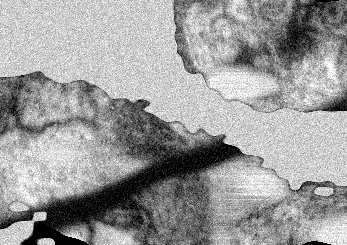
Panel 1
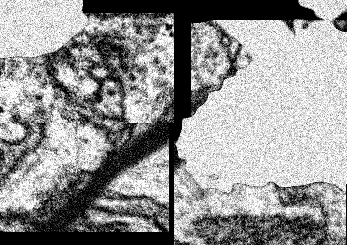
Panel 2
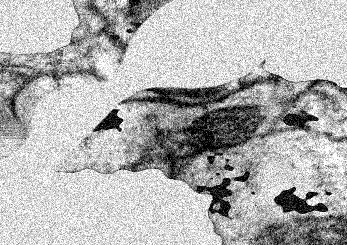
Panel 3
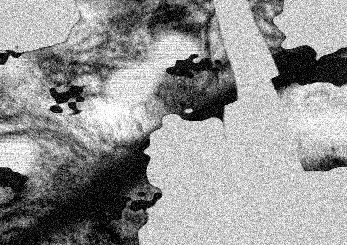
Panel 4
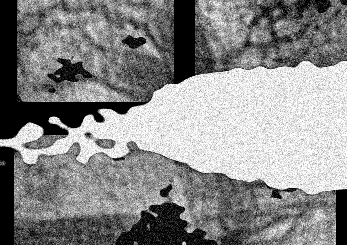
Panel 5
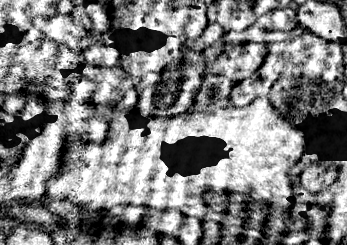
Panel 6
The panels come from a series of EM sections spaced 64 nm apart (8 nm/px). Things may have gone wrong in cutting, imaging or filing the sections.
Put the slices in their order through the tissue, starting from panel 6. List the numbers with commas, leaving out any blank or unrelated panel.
6, 2, 5, 3, 1, 4

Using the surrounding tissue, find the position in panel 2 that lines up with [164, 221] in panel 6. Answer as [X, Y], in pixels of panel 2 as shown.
[131, 207]

